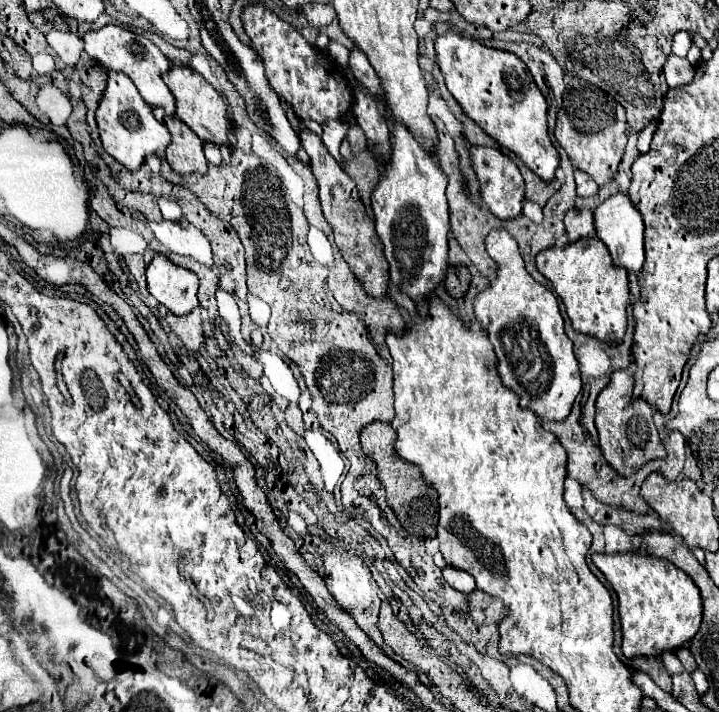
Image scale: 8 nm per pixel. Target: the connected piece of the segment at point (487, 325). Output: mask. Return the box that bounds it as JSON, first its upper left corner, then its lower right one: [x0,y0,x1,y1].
[475,230,581,422]

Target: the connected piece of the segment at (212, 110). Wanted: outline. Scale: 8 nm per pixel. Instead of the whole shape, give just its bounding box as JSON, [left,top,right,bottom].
[163,66,233,146]

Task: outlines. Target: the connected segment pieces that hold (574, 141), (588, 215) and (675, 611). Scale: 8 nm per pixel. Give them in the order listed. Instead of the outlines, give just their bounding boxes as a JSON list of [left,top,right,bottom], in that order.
[[553,76,627,186],[565,208,597,242],[591,552,701,658]]

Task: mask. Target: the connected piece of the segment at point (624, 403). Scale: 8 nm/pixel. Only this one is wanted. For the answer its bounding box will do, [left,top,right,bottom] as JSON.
[595,370,667,476]

